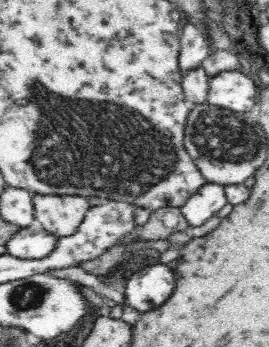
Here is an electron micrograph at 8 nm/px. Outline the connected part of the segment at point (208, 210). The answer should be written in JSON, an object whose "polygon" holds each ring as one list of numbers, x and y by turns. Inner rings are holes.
{"polygon":[[207,182,180,207,191,228,202,226,228,204,224,187,224,184]]}

